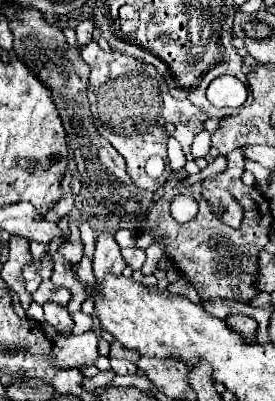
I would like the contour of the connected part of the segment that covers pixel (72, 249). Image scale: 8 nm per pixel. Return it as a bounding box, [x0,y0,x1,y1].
[58,220,84,264]

